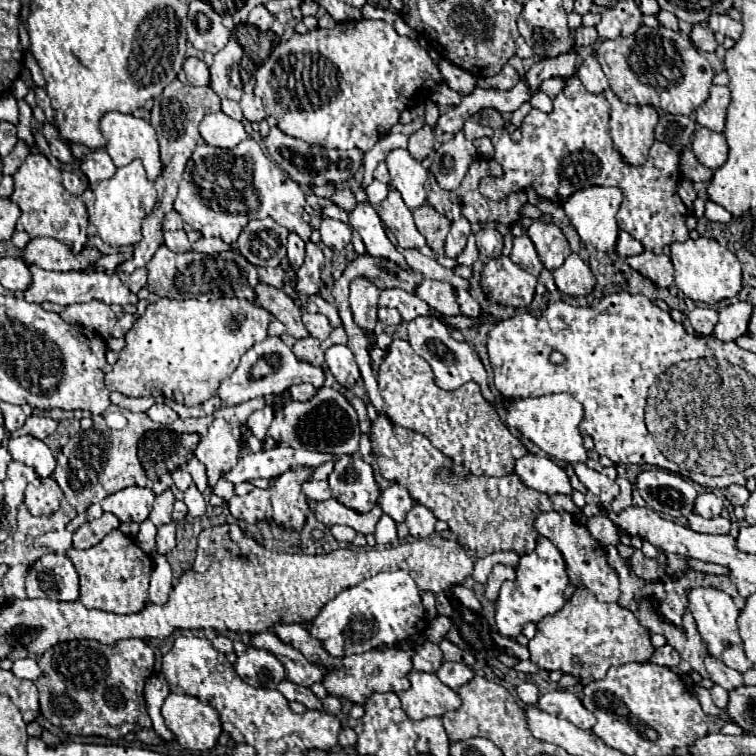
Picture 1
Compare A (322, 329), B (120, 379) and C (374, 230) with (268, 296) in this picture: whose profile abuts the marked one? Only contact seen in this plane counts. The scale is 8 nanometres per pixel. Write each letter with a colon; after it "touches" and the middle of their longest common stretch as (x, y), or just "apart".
A: touches (304, 324)
B: touches (264, 308)
C: apart

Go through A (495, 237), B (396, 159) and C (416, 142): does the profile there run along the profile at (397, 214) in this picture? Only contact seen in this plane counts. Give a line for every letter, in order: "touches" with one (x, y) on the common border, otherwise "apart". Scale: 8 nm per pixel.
A: apart
B: touches (401, 197)
C: apart

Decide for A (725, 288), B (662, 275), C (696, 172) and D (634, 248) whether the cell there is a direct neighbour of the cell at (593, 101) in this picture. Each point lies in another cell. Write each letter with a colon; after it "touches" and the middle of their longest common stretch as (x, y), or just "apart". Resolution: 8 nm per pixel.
A: touches (680, 242)
B: touches (653, 252)
C: touches (678, 165)
D: touches (634, 238)

